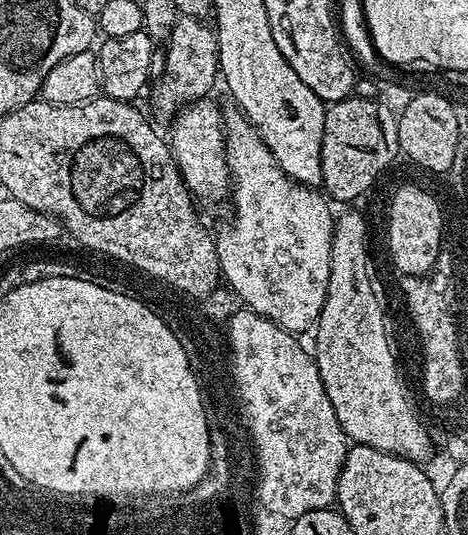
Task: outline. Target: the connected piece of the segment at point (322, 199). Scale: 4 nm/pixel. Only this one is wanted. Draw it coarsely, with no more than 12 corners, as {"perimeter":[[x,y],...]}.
{"perimeter":[[237,109],[221,278],[291,333],[324,309],[335,212]]}

